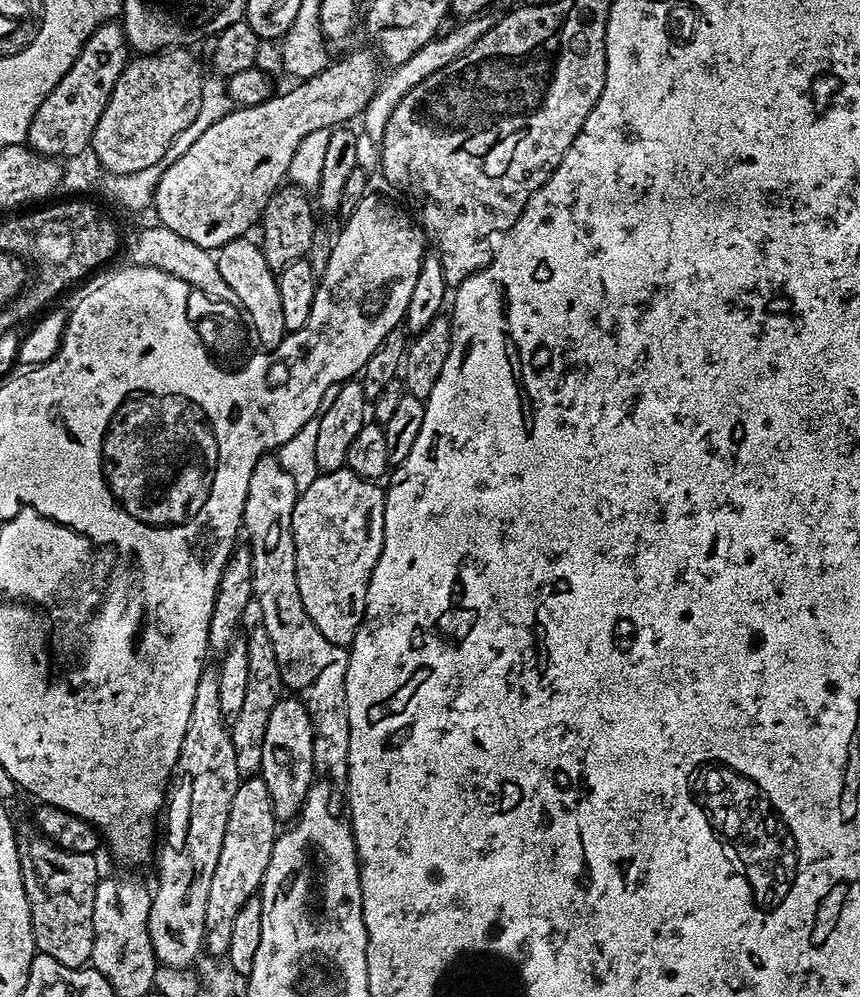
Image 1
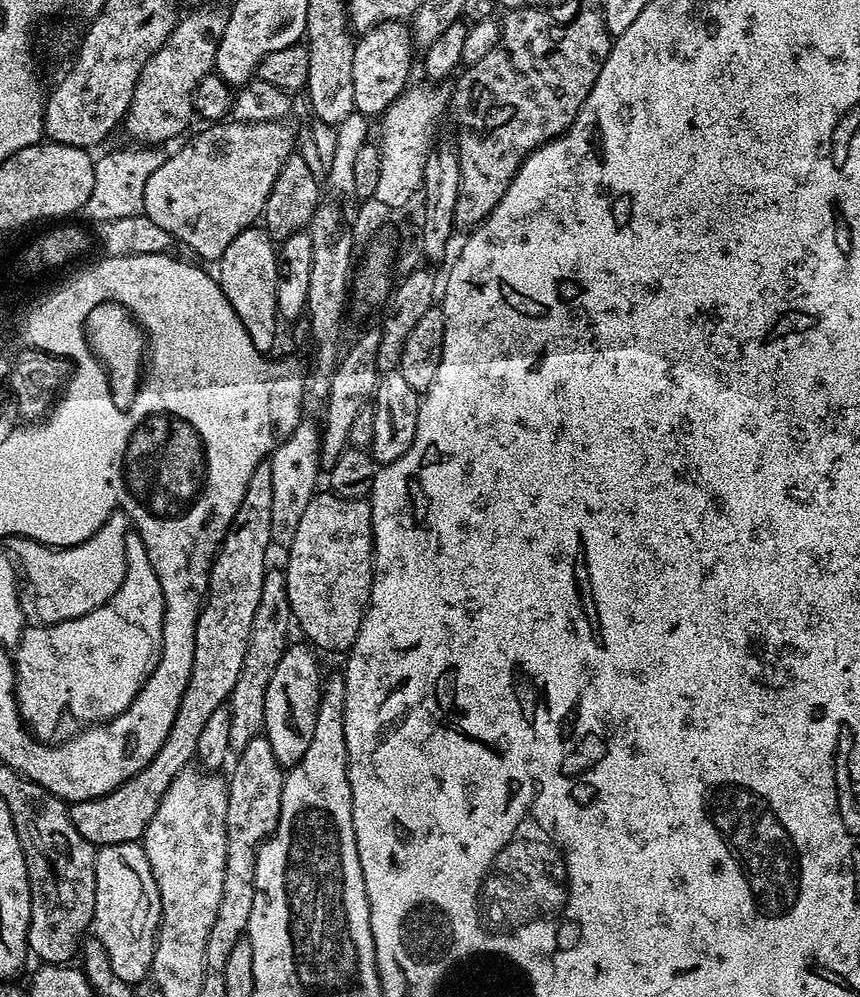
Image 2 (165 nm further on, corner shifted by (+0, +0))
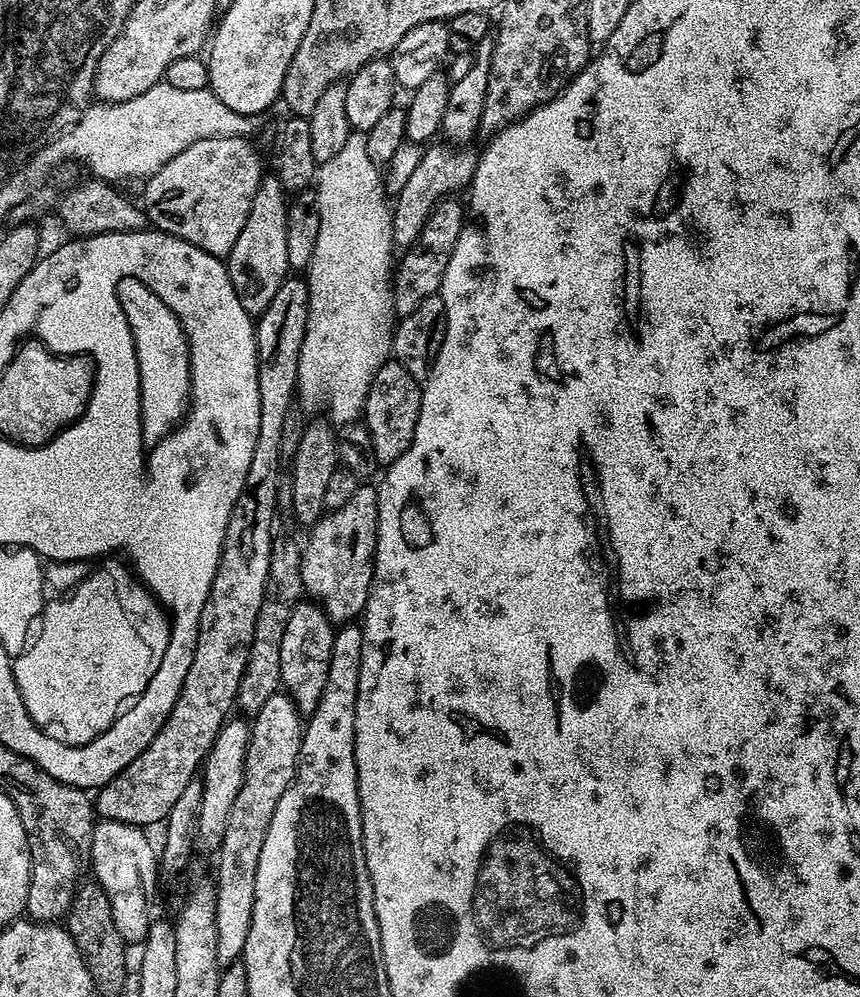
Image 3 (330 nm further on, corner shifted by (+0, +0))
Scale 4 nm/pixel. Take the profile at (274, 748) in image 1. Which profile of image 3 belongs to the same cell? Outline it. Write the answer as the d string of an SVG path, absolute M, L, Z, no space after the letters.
M297 603L294 614L290 614L290 622L286 622L286 634L282 634L280 683L296 711L311 714L318 706L318 698L322 698L322 690L326 690L334 626L315 603L304 603Z

